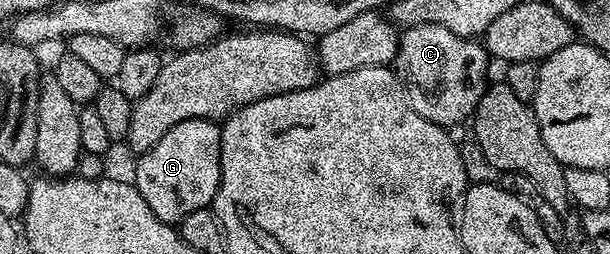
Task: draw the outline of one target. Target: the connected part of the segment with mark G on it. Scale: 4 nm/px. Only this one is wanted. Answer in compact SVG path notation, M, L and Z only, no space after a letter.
M211 119L179 121L151 150L137 159L134 184L159 221L180 224L183 217L206 210L221 184L221 128Z

